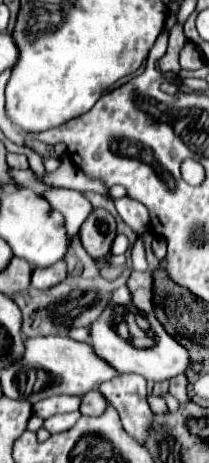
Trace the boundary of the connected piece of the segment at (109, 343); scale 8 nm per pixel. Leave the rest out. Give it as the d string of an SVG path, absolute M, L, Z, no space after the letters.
M114 305L114 307L108 307L90 327L90 333L92 333L92 345L96 349L96 353L106 359L114 369L122 371L122 373L138 373L142 375L144 379L152 381L152 383L162 383L162 381L170 381L174 375L182 375L186 373L186 369L192 365L190 361L190 353L186 351L186 347L180 347L178 341L174 341L172 335L166 333L166 329L162 327L162 323L158 323L158 319L154 315L146 315L142 313L148 321L150 321L150 329L154 331L154 335L158 337L158 341L148 347L148 349L140 349L140 347L134 347L130 341L122 339L114 327L114 317L116 315L124 315L128 307L120 307L120 305Z

